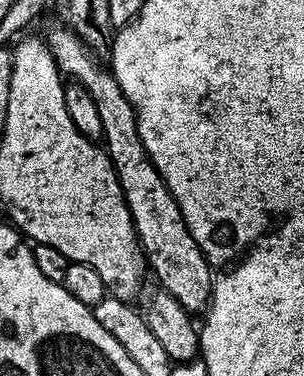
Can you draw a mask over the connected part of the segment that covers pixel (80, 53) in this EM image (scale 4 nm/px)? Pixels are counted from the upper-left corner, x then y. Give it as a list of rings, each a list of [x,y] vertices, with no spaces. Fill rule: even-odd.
[[[57,25],[44,35],[46,46],[54,58],[58,70],[67,80],[79,83],[96,101],[100,112],[104,150],[109,155],[124,193],[124,201],[132,213],[134,228],[138,234],[138,244],[146,256],[149,270],[163,287],[184,309],[191,313],[205,312],[210,305],[214,273],[206,260],[206,252],[200,249],[197,238],[190,232],[190,224],[180,213],[180,205],[164,185],[160,173],[152,165],[144,145],[140,141],[136,113],[128,101],[126,92],[120,89],[113,70],[101,67],[99,60],[87,51],[86,44],[76,37],[76,33],[65,25]]]

